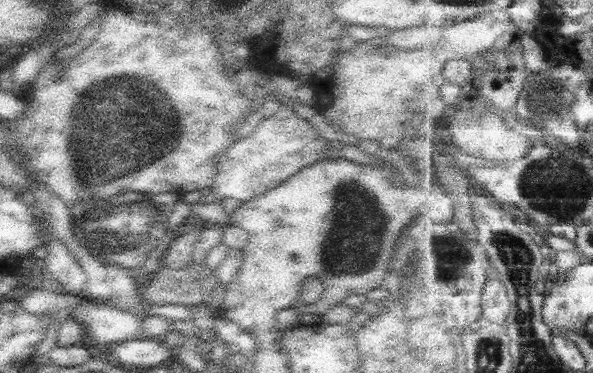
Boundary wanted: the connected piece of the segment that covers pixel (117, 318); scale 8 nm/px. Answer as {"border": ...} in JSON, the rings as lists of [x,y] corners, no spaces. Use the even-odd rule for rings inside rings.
{"border":[[[85,303],[69,315],[84,324],[87,336],[95,344],[112,346],[124,340],[145,337],[142,319],[137,317],[136,310],[117,310],[103,304]]]}

